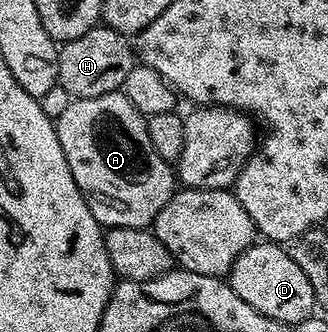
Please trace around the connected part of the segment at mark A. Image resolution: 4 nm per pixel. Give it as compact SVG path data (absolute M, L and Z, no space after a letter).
M122 90L110 91L101 97L72 99L69 109L65 109L65 113L61 113L61 117L54 120L54 125L61 153L65 153L65 161L69 165L69 173L73 173L73 181L96 221L104 228L150 228L157 213L165 209L165 205L175 194L177 175L172 164L157 157L157 149L153 149L149 141L147 119L133 105L133 101L129 101L129 97Z

